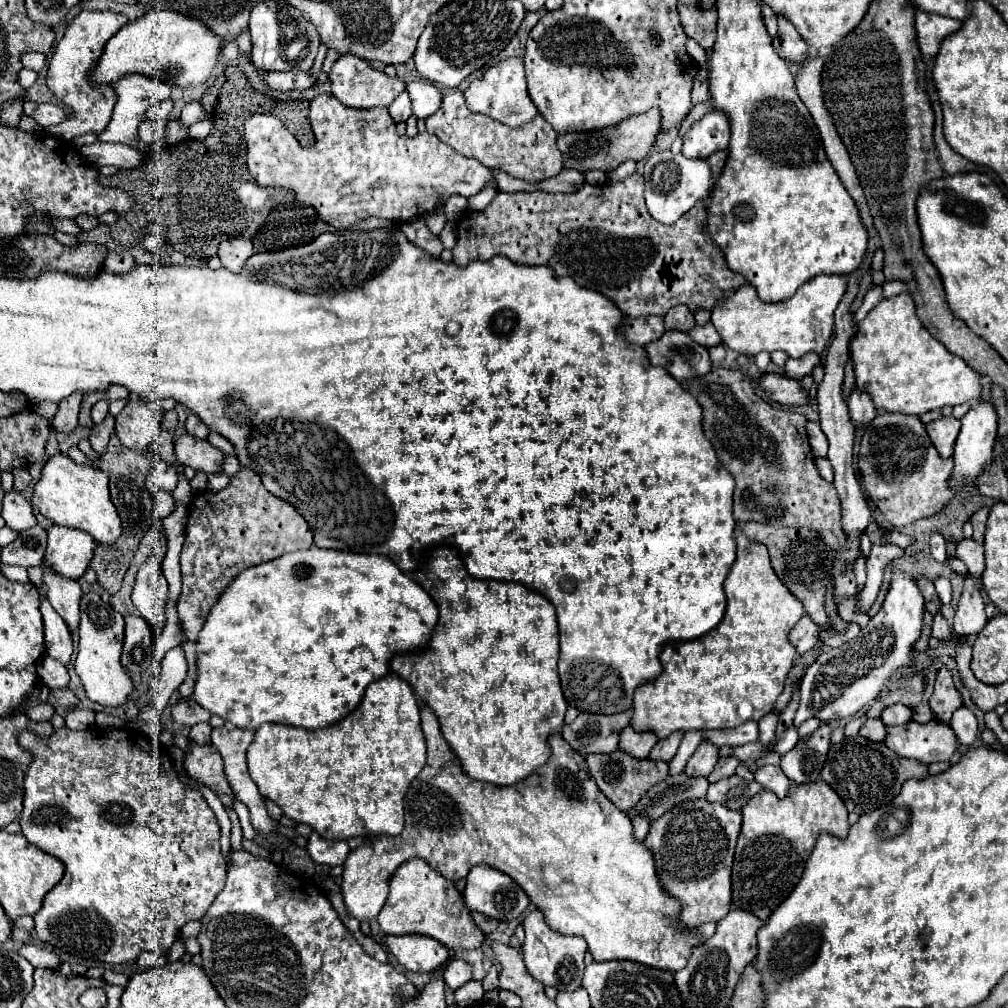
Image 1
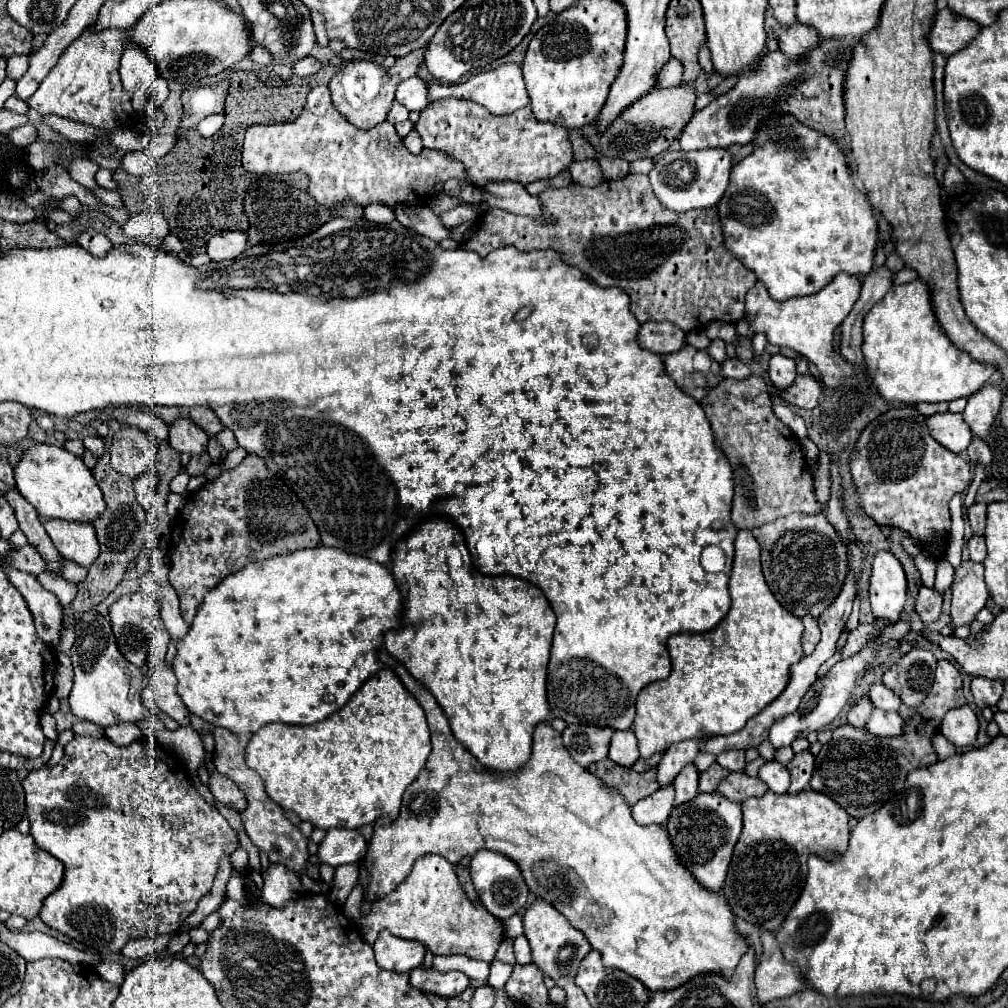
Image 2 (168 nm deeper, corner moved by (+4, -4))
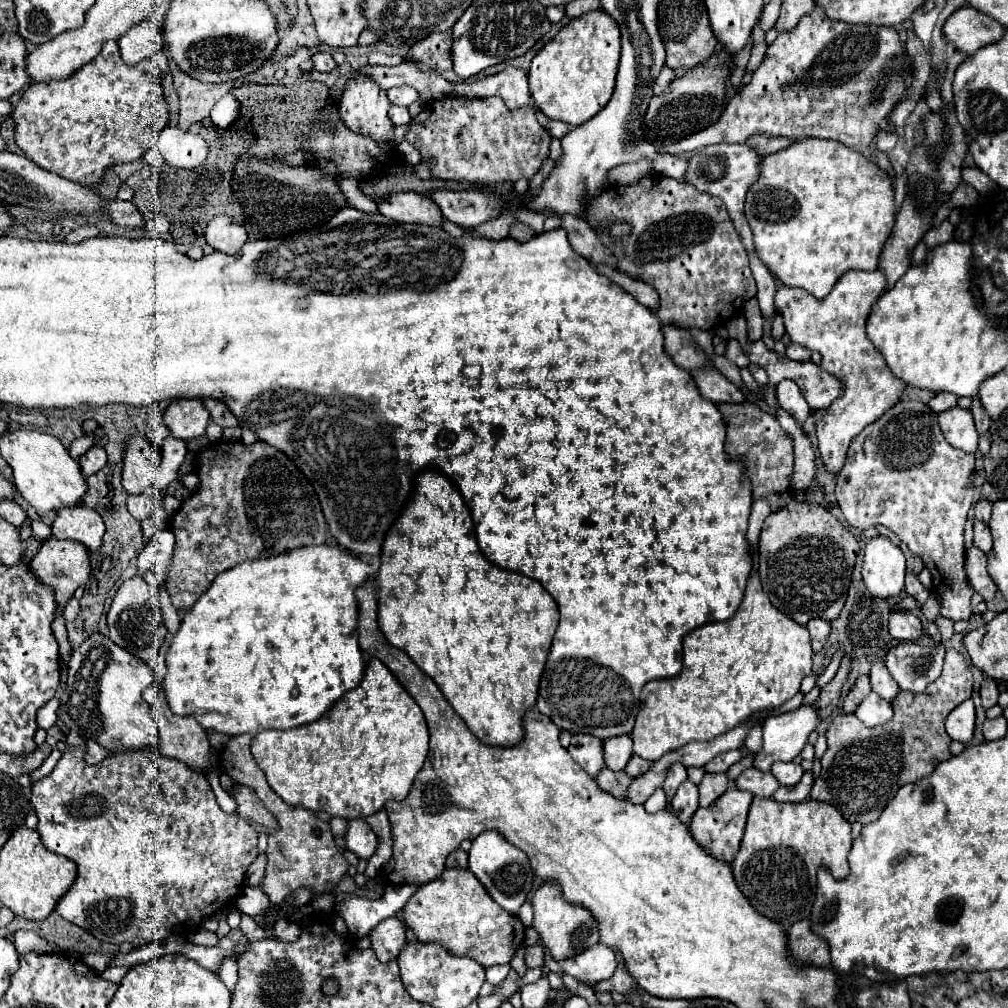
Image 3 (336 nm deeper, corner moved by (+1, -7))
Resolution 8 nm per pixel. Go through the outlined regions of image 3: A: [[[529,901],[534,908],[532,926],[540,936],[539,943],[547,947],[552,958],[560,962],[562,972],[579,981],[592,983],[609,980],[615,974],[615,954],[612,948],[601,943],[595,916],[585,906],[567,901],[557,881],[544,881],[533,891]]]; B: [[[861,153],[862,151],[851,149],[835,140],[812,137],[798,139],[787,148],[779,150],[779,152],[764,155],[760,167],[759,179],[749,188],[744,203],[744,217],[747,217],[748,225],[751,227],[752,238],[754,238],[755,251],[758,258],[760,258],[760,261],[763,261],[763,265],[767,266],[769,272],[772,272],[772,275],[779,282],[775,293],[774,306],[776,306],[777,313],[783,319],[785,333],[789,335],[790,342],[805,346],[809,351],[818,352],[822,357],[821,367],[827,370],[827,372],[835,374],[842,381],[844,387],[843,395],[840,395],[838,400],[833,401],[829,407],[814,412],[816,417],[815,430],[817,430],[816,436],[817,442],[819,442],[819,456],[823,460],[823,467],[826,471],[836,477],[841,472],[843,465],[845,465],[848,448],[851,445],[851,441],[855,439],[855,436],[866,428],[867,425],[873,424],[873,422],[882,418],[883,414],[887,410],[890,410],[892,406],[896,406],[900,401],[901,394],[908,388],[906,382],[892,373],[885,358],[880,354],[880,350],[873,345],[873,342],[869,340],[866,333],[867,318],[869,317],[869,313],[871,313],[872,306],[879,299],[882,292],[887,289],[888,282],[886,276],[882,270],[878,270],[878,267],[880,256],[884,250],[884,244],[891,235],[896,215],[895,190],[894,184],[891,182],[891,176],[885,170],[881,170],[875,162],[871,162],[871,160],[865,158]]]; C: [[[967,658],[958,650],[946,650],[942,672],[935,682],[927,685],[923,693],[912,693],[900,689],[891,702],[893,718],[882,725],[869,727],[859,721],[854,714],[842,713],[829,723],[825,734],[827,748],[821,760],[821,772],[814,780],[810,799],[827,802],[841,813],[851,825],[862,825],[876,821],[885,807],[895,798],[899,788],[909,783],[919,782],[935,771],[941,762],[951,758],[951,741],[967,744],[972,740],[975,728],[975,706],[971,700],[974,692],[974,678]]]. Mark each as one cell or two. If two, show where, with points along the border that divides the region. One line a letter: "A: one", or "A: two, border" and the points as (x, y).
A: two, border (600, 941), (571, 957), (566, 957), (559, 961)
B: two, border (877, 269), (849, 269), (836, 280), (825, 295), (819, 298), (805, 289), (779, 284)
C: two, border (970, 699), (968, 698), (959, 703), (946, 716), (945, 731), (952, 740)

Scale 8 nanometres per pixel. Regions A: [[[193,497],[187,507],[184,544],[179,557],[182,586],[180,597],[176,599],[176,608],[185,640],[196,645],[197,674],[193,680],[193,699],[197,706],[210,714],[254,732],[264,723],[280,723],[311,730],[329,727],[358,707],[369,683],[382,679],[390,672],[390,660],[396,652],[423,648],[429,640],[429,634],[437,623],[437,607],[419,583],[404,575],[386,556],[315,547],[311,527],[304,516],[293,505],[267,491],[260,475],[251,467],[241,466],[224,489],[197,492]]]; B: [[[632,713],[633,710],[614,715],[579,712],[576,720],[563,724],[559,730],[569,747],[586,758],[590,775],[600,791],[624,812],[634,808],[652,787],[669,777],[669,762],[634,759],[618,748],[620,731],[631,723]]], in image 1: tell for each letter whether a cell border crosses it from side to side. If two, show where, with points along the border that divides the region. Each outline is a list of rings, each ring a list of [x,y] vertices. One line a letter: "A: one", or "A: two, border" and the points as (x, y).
A: two, border (313, 546), (286, 552), (244, 569), (222, 591), (217, 601), (209, 609), (195, 642)
B: two, border (618, 749), (611, 752), (591, 752), (585, 757)

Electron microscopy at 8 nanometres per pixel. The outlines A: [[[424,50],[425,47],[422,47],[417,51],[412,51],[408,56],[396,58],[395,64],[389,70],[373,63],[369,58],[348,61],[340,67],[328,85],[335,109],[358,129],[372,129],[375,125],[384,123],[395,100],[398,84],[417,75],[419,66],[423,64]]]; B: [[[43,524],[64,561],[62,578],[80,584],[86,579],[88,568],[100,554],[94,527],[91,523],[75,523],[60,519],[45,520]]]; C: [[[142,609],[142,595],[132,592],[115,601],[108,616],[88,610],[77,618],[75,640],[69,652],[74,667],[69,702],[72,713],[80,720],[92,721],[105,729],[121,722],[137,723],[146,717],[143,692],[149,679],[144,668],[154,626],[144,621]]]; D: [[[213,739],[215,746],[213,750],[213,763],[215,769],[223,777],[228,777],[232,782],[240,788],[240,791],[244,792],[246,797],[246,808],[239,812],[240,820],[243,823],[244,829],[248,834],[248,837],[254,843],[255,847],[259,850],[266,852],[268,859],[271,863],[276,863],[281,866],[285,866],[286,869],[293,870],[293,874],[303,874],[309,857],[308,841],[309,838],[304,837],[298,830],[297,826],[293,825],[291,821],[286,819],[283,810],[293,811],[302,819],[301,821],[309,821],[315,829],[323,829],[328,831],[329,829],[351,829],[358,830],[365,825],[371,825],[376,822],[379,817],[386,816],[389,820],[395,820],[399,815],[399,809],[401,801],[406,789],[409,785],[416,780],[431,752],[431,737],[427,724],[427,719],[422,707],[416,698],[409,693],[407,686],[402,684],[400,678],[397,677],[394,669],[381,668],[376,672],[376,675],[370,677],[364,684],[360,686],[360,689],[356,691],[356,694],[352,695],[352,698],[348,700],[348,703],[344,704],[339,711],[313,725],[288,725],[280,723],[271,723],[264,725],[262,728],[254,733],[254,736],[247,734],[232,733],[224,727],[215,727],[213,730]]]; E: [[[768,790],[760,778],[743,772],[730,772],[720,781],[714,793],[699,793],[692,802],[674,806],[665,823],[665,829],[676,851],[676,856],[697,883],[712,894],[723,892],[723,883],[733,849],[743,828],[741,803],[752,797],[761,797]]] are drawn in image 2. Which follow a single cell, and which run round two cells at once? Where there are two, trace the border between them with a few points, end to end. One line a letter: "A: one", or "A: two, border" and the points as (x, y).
A: one
B: two, border (62, 557), (75, 562), (87, 569)
C: two, border (108, 615), (119, 652), (126, 659), (143, 669)
D: two, border (251, 736), (244, 749), (244, 762), (257, 774), (265, 792), (283, 809)
E: two, border (715, 792), (733, 802), (740, 803)

